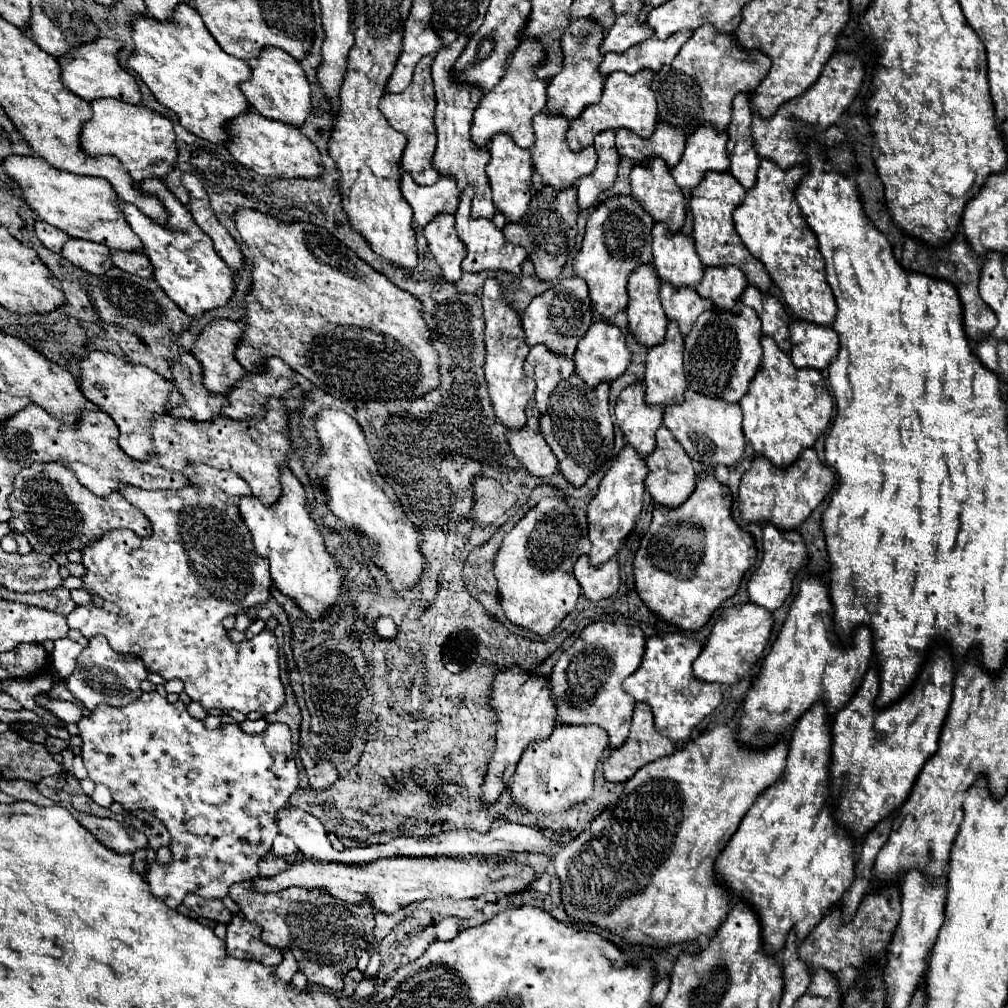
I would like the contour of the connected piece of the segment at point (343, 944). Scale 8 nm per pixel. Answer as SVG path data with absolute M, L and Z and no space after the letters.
M254 879L232 885L230 897L240 905L242 913L246 915L248 921L254 921L262 927L262 941L272 949L290 951L296 957L300 971L306 969L306 965L308 965L308 983L310 985L320 985L330 991L340 991L344 987L342 977L350 969L356 967L360 953L366 949L368 939L372 937L374 907L370 903L360 903L360 907L356 907L354 903L344 903L342 899L332 899L332 895L328 895L328 891L304 891L300 887L264 895L264 893L252 891L252 883L254 883Z

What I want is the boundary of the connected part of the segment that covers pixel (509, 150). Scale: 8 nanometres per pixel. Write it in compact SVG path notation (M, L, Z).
M496 135L490 145L490 163L486 167L494 207L510 221L522 221L528 205L532 201L532 157L530 151L520 149L508 135Z

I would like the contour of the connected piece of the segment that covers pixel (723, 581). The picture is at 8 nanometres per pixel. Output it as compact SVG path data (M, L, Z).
M702 475L696 483L694 493L678 509L668 509L668 507L654 509L652 525L648 533L642 537L640 547L634 555L636 593L654 615L662 617L664 621L676 625L682 631L702 629L712 617L712 613L722 605L722 601L726 601L738 591L744 573L756 561L754 539L748 531L740 529L734 523L730 515L730 505L732 505L732 495L728 487L720 485L714 479L714 475Z

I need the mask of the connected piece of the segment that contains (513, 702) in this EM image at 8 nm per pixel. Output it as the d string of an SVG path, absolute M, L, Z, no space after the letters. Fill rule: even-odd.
M518 667L506 669L496 675L490 689L490 707L496 715L496 745L482 783L480 801L484 805L494 803L504 793L528 743L536 739L548 739L548 735L552 735L552 729L556 727L556 703L550 697L548 679L524 673Z

